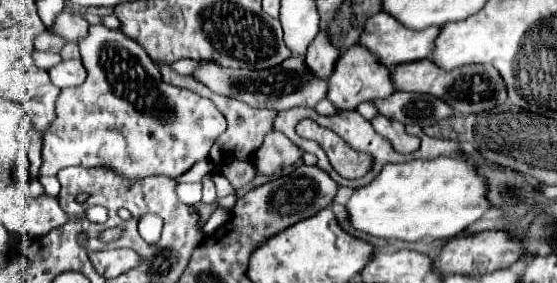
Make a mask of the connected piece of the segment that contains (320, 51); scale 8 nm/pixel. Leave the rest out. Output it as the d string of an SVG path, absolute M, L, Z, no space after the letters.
M320 27L320 35L310 43L306 51L306 67L312 71L314 77L328 79L338 55L340 55L340 49L334 49L334 45L330 45L326 37L322 37L322 27Z

